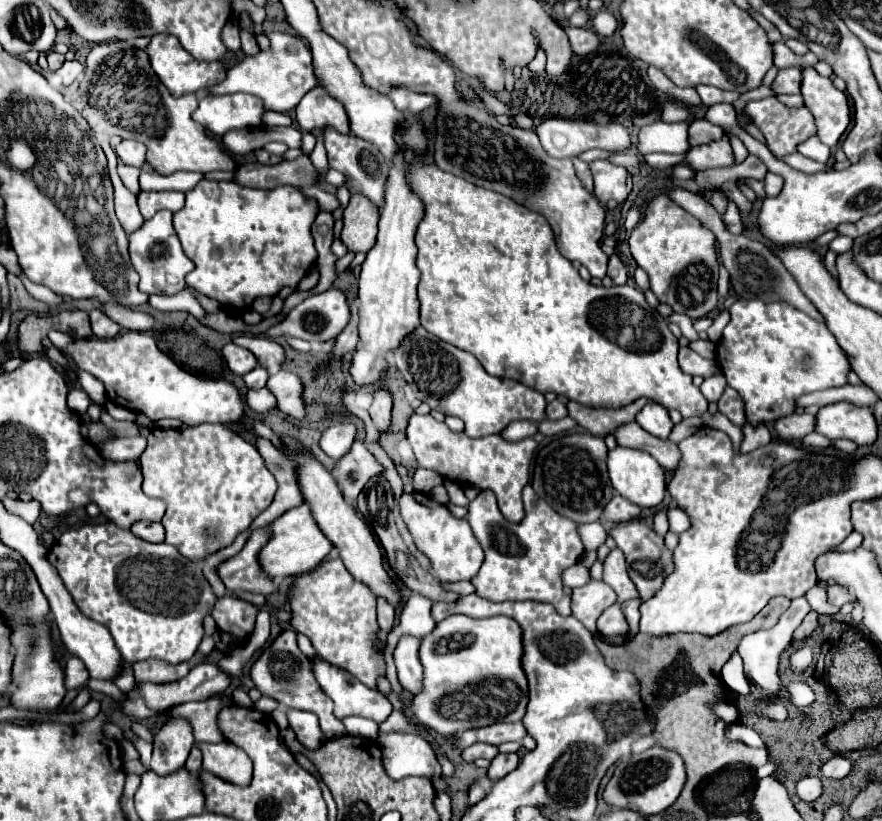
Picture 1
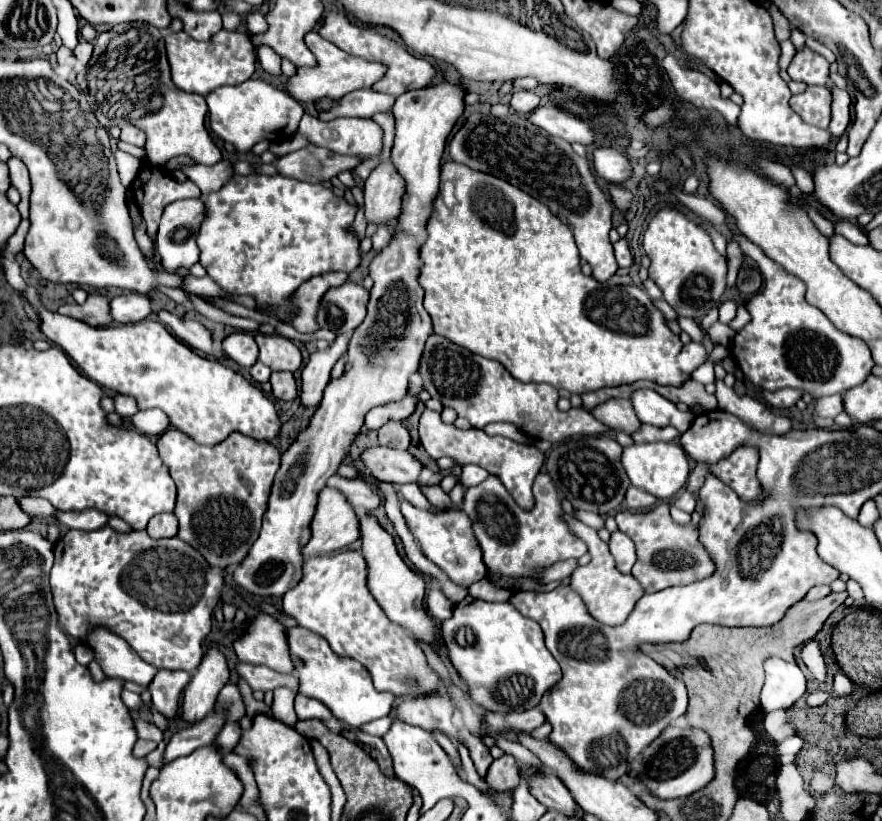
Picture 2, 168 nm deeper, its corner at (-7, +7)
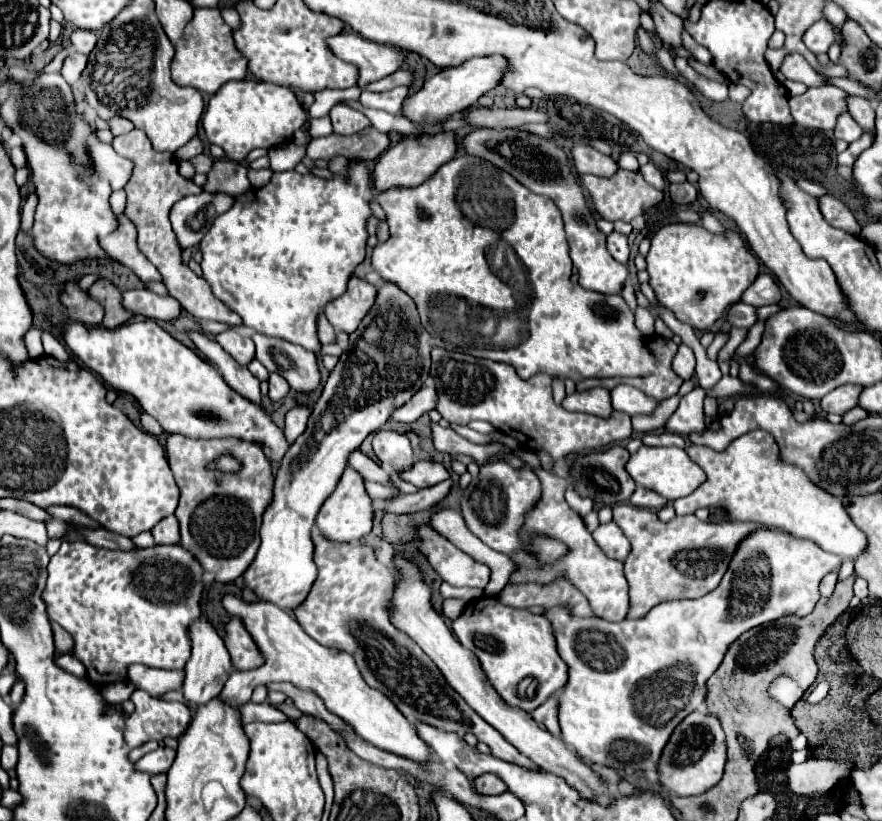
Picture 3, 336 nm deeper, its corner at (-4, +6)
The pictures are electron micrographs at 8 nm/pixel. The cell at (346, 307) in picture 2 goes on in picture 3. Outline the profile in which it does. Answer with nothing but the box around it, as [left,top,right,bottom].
[326,276,378,334]

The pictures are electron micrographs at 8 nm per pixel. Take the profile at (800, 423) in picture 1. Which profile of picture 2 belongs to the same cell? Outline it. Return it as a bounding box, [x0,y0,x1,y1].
[813,395,843,417]

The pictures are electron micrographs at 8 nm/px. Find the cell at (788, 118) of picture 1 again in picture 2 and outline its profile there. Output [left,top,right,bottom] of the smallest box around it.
[789,87,831,129]

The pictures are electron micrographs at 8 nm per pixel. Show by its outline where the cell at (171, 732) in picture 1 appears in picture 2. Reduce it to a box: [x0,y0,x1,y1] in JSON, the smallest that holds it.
[181,649,229,725]

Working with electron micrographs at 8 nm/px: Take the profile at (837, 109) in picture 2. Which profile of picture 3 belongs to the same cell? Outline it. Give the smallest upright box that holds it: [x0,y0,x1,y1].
[834,112,862,144]

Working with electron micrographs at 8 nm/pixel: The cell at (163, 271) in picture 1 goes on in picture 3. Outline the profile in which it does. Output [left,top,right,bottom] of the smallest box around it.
[170,190,234,248]

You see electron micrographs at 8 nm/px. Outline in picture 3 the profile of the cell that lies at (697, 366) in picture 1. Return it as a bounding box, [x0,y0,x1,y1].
[672,344,696,380]

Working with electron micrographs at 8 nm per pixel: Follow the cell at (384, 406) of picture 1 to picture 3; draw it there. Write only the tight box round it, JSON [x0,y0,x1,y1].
[374,430,414,472]

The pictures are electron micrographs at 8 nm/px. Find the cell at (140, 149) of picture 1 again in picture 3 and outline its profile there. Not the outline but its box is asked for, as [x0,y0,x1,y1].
[108,116,134,136]

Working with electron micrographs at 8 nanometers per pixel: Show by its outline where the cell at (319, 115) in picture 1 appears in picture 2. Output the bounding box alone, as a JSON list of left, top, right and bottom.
[319,89,393,121]

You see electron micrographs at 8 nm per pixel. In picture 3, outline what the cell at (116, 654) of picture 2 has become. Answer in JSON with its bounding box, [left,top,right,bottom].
[130,664,184,698]

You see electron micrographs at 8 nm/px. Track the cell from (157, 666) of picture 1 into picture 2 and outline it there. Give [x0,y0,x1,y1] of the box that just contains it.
[147,669,191,717]

